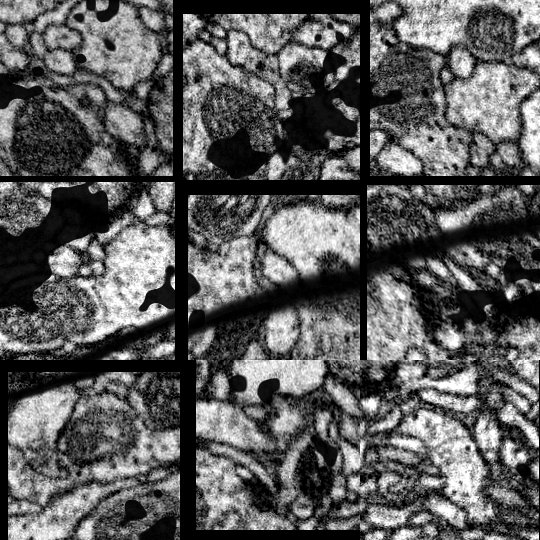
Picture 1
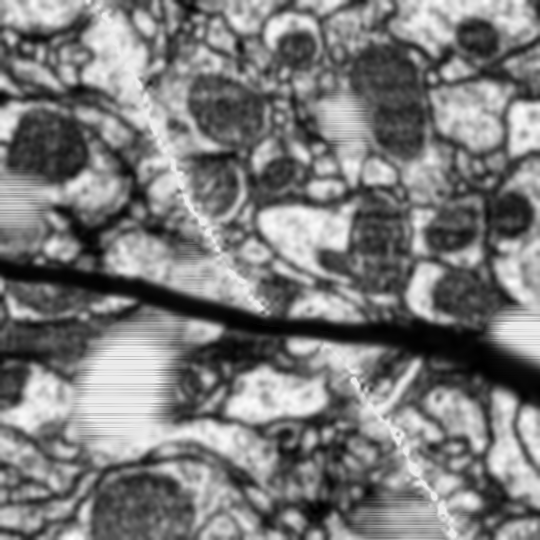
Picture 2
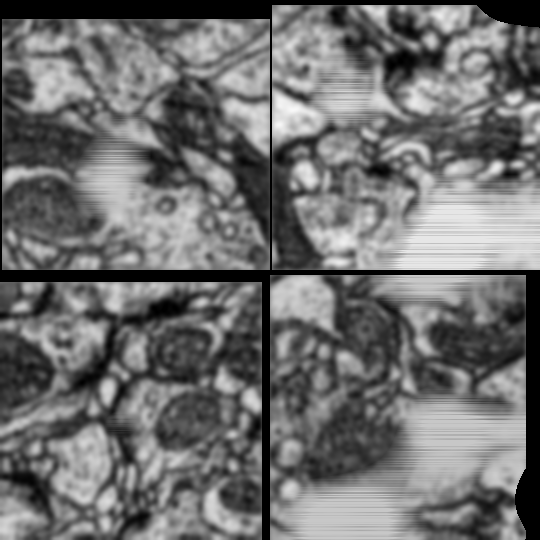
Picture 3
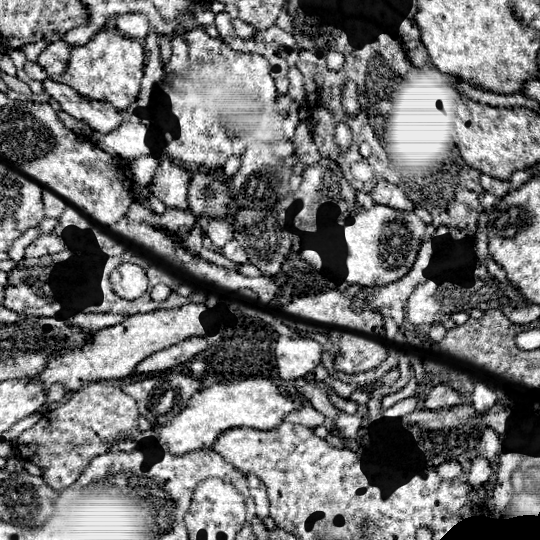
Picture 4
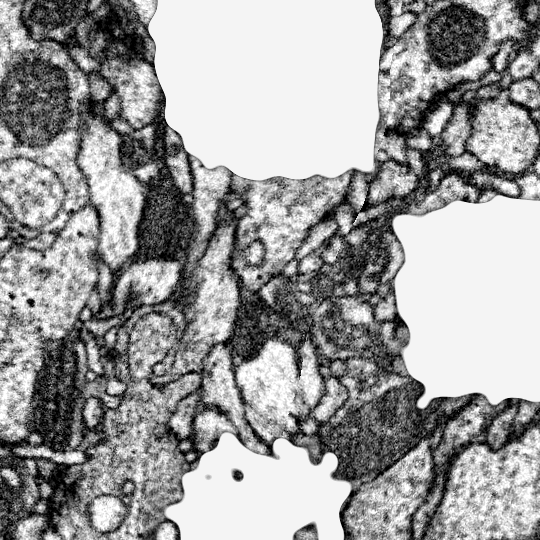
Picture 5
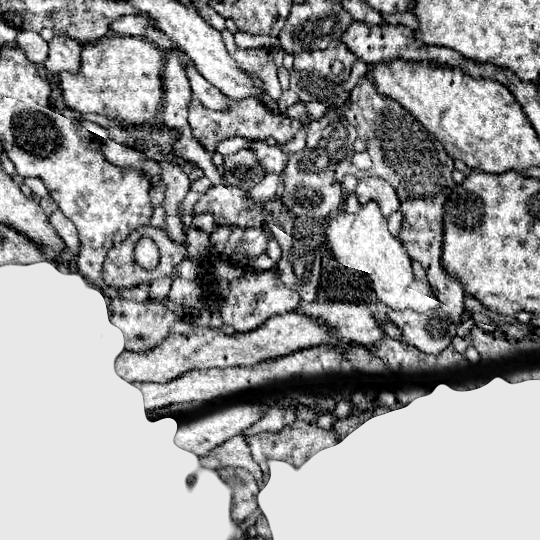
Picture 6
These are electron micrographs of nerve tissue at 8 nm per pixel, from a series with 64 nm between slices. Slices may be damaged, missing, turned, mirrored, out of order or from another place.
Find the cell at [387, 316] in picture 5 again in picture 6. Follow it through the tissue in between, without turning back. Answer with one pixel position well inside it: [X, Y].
[273, 159]

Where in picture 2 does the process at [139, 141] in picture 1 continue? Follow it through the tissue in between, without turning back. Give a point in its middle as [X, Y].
[114, 133]

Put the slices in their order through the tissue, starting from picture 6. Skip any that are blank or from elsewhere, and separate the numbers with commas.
6, 5, 4, 3, 2, 1

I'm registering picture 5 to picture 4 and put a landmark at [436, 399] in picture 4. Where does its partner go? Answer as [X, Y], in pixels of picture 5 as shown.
[93, 416]

